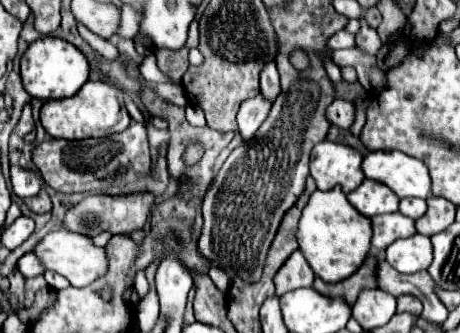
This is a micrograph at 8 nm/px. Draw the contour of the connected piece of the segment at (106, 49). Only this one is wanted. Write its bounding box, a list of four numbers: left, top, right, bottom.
[77,24,118,59]

